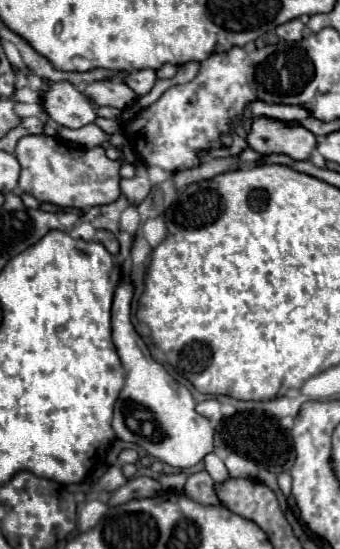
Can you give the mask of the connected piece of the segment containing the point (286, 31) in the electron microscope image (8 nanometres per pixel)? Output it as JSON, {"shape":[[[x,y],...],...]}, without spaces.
{"shape":[[[293,19],[289,23],[283,23],[277,27],[277,35],[285,41],[301,41],[303,39],[303,21],[301,19]]]}

